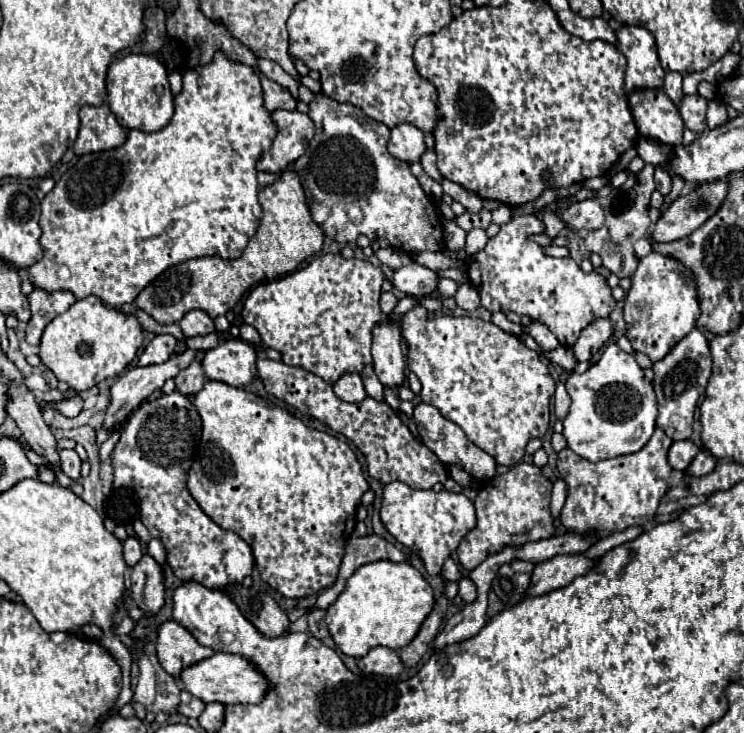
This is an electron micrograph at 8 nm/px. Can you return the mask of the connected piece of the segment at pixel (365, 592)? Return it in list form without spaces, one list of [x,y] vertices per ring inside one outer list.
[[[374,561],[362,565],[346,581],[346,589],[326,609],[326,625],[338,649],[350,657],[364,657],[370,649],[384,645],[406,647],[418,633],[434,605],[434,591],[410,563]]]

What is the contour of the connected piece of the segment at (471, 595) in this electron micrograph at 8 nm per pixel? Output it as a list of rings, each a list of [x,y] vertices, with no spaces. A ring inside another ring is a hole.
[[[462,579],[462,581],[458,581],[458,595],[462,597],[462,601],[464,603],[472,603],[474,599],[476,599],[476,587],[474,587],[474,583],[470,581],[470,579]]]

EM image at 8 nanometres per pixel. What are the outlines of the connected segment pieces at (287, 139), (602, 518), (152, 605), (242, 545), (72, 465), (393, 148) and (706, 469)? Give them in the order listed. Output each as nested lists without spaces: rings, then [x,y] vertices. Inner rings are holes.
[[[284,109],[274,111],[272,121],[278,127],[278,135],[270,151],[262,153],[262,157],[258,159],[256,169],[278,173],[284,171],[300,155],[304,155],[304,149],[314,137],[314,125],[306,113],[284,111]]]
[[[656,429],[650,441],[638,451],[630,455],[620,455],[614,459],[604,459],[604,461],[588,461],[580,455],[576,455],[572,449],[564,449],[558,453],[558,471],[562,479],[568,485],[568,499],[566,505],[560,513],[560,519],[568,531],[574,533],[596,533],[598,537],[608,537],[614,531],[624,531],[630,525],[640,525],[646,527],[652,517],[656,515],[660,499],[668,491],[668,479],[672,473],[672,467],[668,465],[668,449],[672,445],[672,439],[666,437],[662,429]]]
[[[144,555],[132,569],[132,597],[146,615],[158,613],[164,605],[162,569],[150,555]]]
[[[174,391],[170,395],[162,395],[154,401],[144,401],[124,423],[124,429],[120,433],[120,441],[114,447],[112,453],[112,469],[114,469],[114,481],[112,489],[132,489],[136,491],[140,499],[140,519],[150,531],[152,537],[160,539],[166,549],[166,561],[172,567],[174,575],[180,581],[196,581],[208,589],[218,589],[228,583],[240,583],[244,577],[248,577],[254,569],[254,555],[250,545],[238,537],[232,531],[226,531],[218,527],[194,501],[186,487],[186,469],[182,463],[174,463],[174,459],[192,459],[194,457],[194,435],[192,431],[202,431],[200,415],[194,411],[194,405],[190,397],[182,395],[180,391]]]
[[[62,449],[60,451],[60,461],[62,461],[62,471],[74,479],[74,481],[80,481],[80,457],[74,449]]]
[[[400,123],[392,129],[390,141],[388,141],[388,151],[406,163],[414,163],[420,159],[420,155],[424,153],[426,145],[424,145],[424,133],[410,123]]]
[[[700,451],[700,453],[694,457],[694,461],[692,461],[692,465],[688,467],[686,473],[696,475],[696,477],[702,477],[702,475],[712,473],[712,471],[716,469],[716,465],[718,465],[718,459],[716,459],[712,453]]]

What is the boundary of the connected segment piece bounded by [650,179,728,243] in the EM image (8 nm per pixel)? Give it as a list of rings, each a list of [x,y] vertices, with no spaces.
[[[720,179],[714,183],[704,183],[688,195],[672,201],[672,205],[652,225],[652,241],[670,243],[690,235],[718,211],[720,203],[726,197],[726,191],[728,183],[726,179]]]

